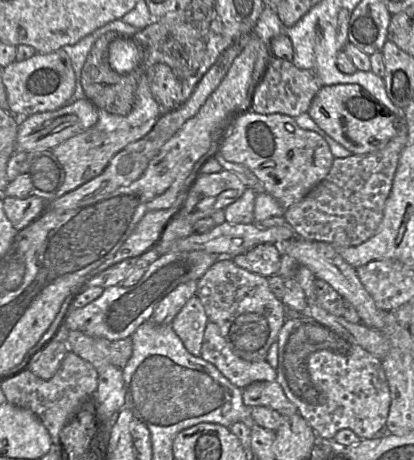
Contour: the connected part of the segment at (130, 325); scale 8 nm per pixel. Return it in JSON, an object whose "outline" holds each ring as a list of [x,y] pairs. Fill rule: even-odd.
{"outline":[[[204,251],[166,253],[152,261],[143,277],[131,287],[110,286],[102,295],[83,308],[69,311],[63,321],[68,331],[80,331],[92,337],[111,341],[130,337],[144,322],[151,320],[157,304],[178,285],[199,280],[217,261],[214,253]]]}

